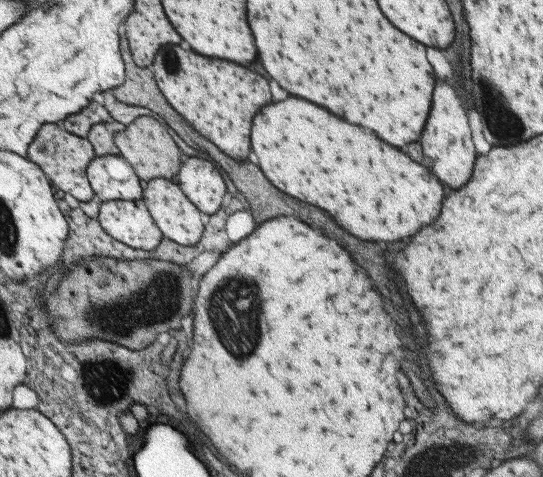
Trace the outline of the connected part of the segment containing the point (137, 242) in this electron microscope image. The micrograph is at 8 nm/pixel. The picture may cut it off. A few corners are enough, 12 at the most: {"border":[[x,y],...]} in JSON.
{"border":[[141,199],[104,201],[110,237],[150,251],[164,238]]}

